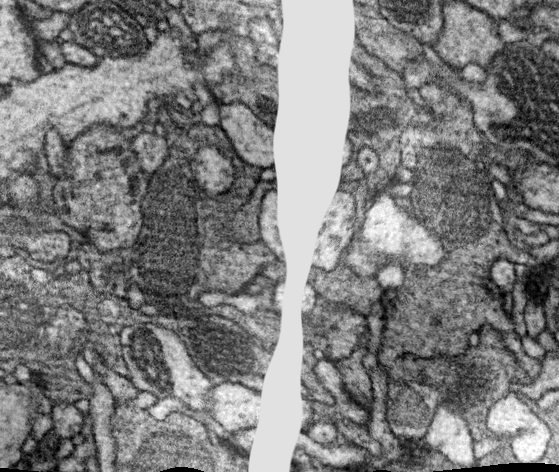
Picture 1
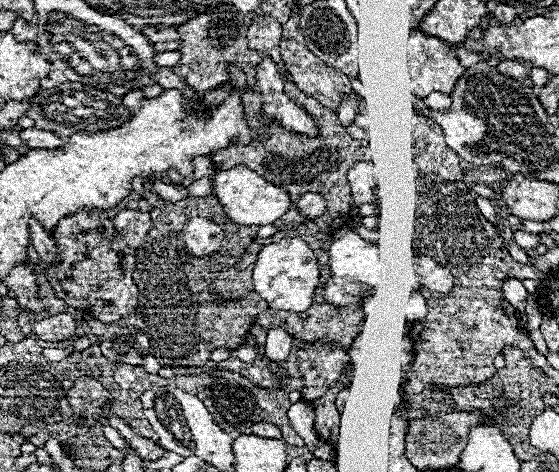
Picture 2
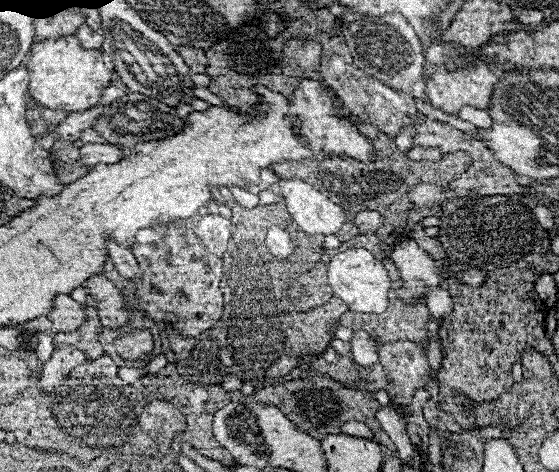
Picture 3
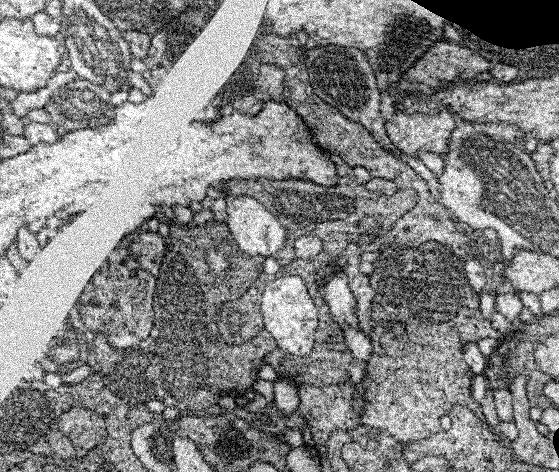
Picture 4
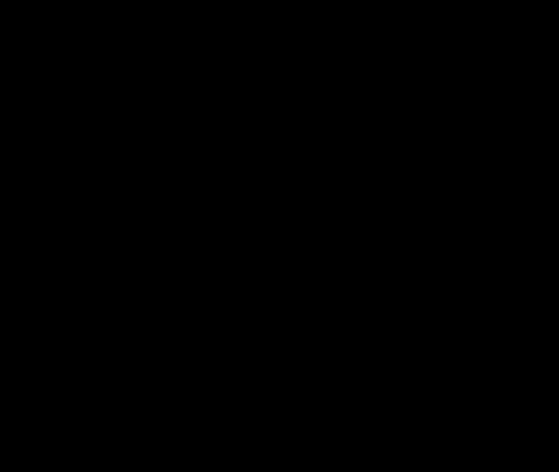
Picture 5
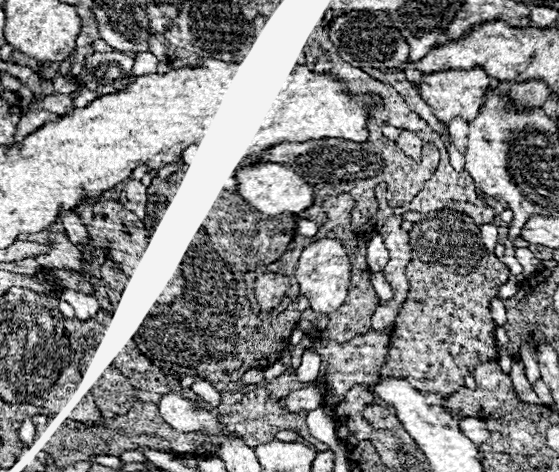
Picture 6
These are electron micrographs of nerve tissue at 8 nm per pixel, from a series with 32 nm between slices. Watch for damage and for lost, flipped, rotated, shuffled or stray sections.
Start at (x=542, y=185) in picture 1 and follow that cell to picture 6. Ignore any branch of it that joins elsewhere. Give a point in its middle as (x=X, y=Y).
(x=553, y=232)

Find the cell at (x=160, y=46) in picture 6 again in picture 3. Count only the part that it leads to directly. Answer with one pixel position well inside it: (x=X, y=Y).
(x=201, y=92)

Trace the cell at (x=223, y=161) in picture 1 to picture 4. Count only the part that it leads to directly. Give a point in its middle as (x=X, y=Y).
(x=219, y=264)

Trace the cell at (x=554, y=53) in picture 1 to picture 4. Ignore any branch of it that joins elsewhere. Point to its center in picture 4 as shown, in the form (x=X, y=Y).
(x=504, y=132)

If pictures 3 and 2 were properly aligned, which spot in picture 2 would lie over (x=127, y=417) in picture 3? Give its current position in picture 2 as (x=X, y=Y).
(x=54, y=390)

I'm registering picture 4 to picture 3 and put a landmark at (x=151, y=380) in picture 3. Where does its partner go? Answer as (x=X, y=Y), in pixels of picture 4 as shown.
(x=75, y=386)

